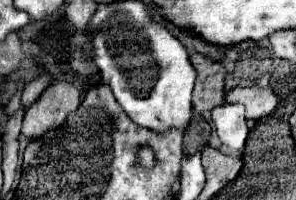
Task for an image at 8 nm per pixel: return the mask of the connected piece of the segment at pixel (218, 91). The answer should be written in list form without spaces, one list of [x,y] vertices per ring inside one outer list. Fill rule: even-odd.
[[[197,51],[191,53],[191,63],[197,69],[197,81],[193,89],[193,109],[195,111],[211,111],[217,105],[223,105],[225,99],[225,67]]]

